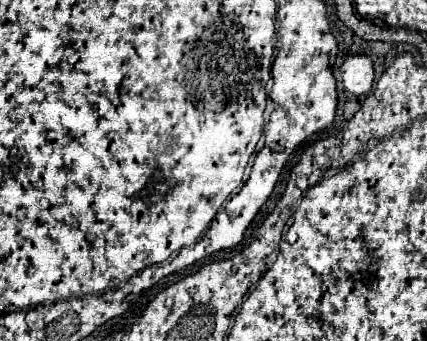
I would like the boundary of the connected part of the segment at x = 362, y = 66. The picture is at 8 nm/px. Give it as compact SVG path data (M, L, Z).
M351 56L341 66L341 78L347 92L353 96L369 94L373 86L373 64L367 56Z

